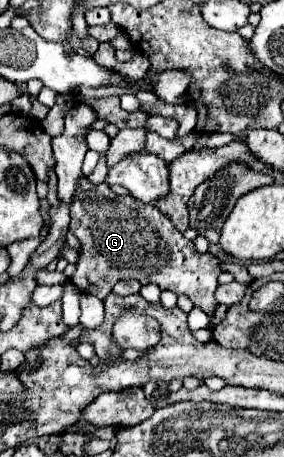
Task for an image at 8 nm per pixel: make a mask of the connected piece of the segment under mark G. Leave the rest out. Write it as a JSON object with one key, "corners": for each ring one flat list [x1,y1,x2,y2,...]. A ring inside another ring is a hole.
{"corners":[[85,178,71,206,69,230,79,238,83,248,75,264,77,270,71,276,79,292,97,294,97,298,103,300,115,282,133,278,141,284,157,284,161,290,185,294,193,306,213,316,217,304,213,294,221,272,217,258,209,252,199,254,193,242,185,240,159,210,149,210,149,206,137,202,133,196,117,196,107,184,93,186]]}

